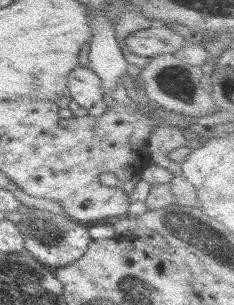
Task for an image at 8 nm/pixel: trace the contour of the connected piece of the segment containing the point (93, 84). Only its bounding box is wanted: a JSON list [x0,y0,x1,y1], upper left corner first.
[68,65,107,116]

